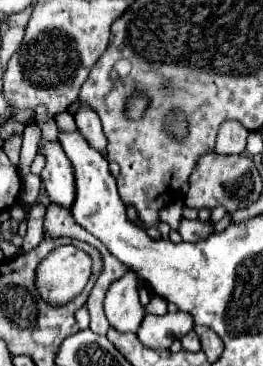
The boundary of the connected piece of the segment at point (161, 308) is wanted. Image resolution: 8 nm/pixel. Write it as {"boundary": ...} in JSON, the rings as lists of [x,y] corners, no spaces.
{"boundary":[[[154,295],[150,303],[145,307],[145,312],[146,314],[164,315],[167,313],[167,305],[165,299]]]}

